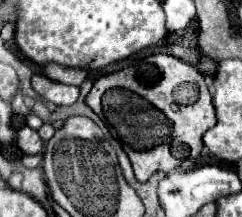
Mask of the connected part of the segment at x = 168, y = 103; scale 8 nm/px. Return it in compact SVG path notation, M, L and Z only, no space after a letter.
M150 55L142 61L136 61L122 71L106 73L100 79L94 81L98 87L128 87L128 91L136 91L136 95L144 95L148 103L156 103L172 123L176 123L176 135L180 135L178 141L178 159L188 159L188 157L198 157L202 151L202 137L204 133L214 127L216 115L214 115L214 105L212 105L212 95L204 83L204 75L194 69L192 65L184 63L182 59L176 59L172 55Z

